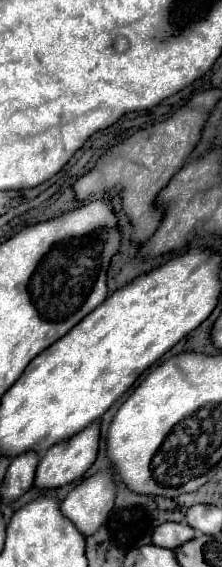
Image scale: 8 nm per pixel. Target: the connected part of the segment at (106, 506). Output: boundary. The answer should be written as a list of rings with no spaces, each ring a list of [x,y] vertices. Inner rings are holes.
[[[104,468],[84,478],[62,502],[62,514],[82,530],[84,536],[94,534],[108,518],[116,500],[116,478],[112,468]]]

